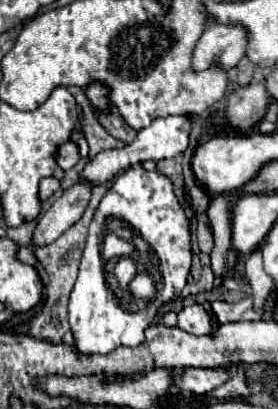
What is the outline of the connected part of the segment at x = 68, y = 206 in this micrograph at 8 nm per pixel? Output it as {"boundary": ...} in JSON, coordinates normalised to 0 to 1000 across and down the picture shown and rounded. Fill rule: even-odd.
{"boundary":[[[277,445],[255,460],[241,460],[227,479],[198,489],[191,504],[133,543],[119,567],[119,597],[162,601],[205,587],[248,553],[263,553],[291,533],[320,494],[320,479],[327,479],[327,450],[313,445]]]}

